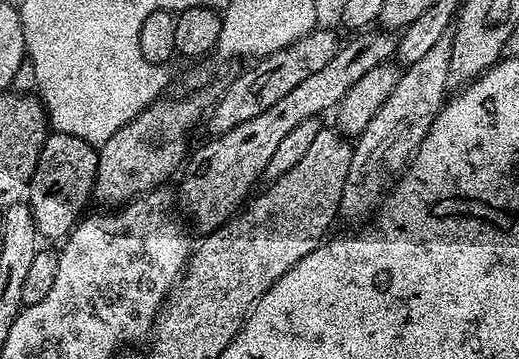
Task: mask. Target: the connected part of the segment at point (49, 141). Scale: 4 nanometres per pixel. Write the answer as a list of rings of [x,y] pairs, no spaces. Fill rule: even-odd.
[[[56,131],[47,135],[28,189],[28,203],[39,237],[46,239],[47,236],[50,240],[61,241],[74,231],[75,224],[87,211],[86,203],[91,203],[94,195],[94,183],[98,177],[98,154],[99,149],[84,142],[84,138]]]

